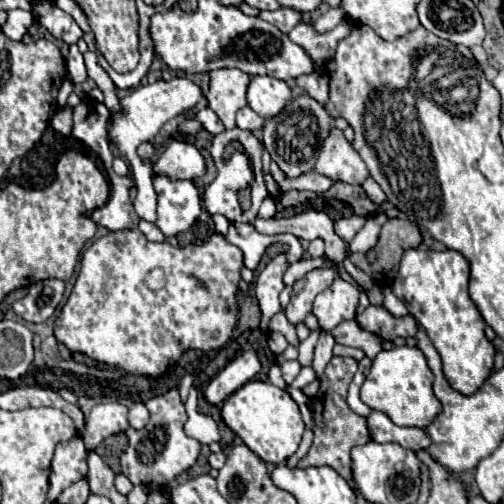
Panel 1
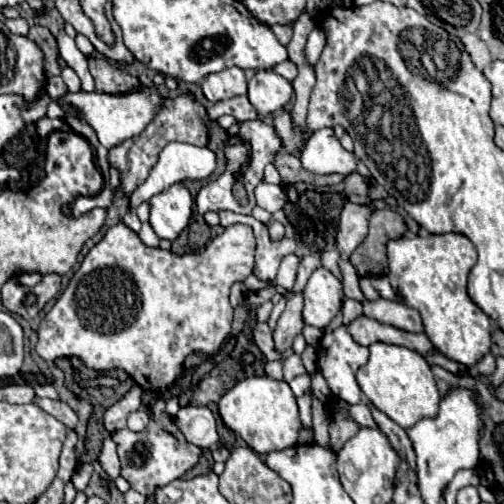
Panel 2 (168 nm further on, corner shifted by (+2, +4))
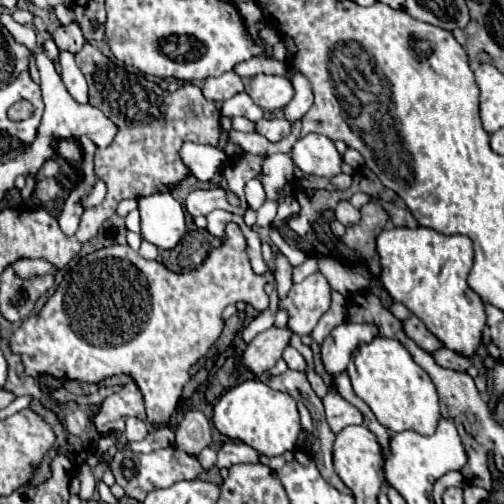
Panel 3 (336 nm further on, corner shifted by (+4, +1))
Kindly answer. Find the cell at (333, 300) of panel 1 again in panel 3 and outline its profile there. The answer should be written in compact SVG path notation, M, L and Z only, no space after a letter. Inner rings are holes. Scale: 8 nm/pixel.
M321 272L307 276L303 282L293 284L289 294L279 300L279 308L289 314L289 328L303 336L311 334L319 318L329 310L331 286Z

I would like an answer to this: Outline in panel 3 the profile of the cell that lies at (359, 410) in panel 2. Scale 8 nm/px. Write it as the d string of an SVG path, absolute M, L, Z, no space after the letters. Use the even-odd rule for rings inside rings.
M329 392L323 398L323 406L327 412L327 422L335 434L349 424L363 424L363 414L355 406L351 406L347 400L343 400L339 394Z

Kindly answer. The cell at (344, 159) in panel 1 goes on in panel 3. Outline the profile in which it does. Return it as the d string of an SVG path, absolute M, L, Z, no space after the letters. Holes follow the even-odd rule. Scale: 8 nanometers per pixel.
M307 134L299 138L291 148L291 160L305 174L313 176L335 176L341 172L341 156L335 144L321 134Z

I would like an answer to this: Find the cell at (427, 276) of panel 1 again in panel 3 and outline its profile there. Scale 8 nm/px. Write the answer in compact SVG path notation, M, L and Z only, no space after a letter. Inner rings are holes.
M425 226L385 228L377 236L377 252L381 258L381 282L385 290L391 294L391 298L407 306L445 344L445 348L455 350L463 356L473 356L481 342L481 334L485 326L485 310L479 294L475 294L467 284L467 274L473 266L471 238L461 234L445 236Z

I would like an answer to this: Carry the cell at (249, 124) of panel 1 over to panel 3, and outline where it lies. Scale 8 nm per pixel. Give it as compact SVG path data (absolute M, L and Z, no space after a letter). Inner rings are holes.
M239 92L221 106L223 116L245 116L253 122L259 122L263 118L263 110L251 100L247 92Z

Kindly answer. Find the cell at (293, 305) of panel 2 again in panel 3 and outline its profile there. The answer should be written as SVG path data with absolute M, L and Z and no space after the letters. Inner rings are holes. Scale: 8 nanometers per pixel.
M269 328L257 334L245 348L241 356L241 366L255 376L263 374L265 370L273 368L275 362L281 358L285 346L289 344L291 330L289 328Z

